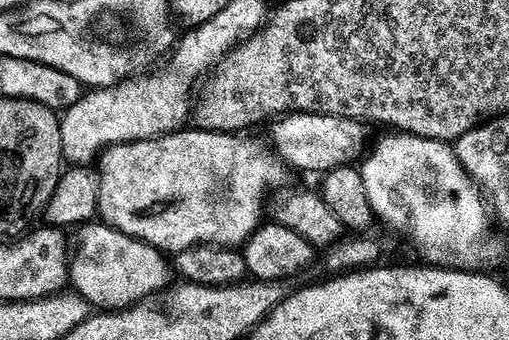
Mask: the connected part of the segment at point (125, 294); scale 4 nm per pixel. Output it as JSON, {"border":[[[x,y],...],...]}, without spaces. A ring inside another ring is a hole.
{"border":[[[101,221],[84,224],[76,235],[77,240],[74,243],[72,240],[71,243],[71,287],[76,294],[82,295],[96,308],[136,307],[138,303],[157,297],[157,294],[160,296],[170,286],[169,263],[165,260],[168,258],[150,243],[133,239],[130,235],[118,231],[116,227]]]}

